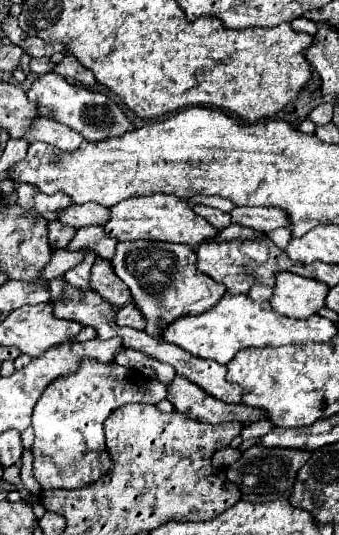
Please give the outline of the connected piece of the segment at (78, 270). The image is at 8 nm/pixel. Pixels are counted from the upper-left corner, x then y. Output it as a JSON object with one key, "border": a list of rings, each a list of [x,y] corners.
{"border":[[[81,262],[81,264],[77,264],[75,268],[71,268],[69,272],[65,272],[65,280],[73,286],[73,288],[77,288],[79,292],[93,292],[93,288],[91,288],[91,262]]]}

